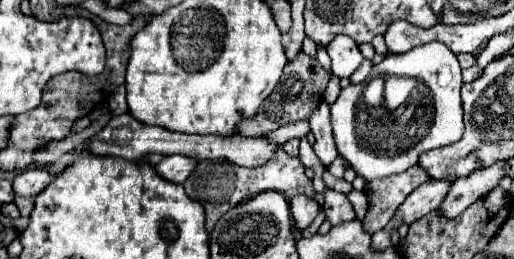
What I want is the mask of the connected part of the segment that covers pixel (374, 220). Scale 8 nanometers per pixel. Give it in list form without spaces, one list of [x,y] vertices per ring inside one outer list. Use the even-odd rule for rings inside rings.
[[[368,209],[362,225],[364,225],[364,229],[368,233],[376,233],[378,229],[382,229],[390,221],[392,215],[394,215],[394,209],[392,211],[386,211],[386,209],[382,209],[382,211],[380,209]]]

